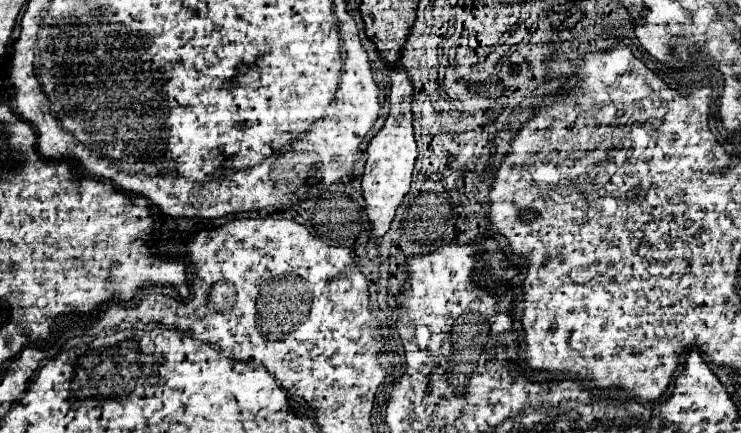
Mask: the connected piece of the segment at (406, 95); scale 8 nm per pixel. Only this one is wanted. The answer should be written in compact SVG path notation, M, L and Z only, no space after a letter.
M401 66L389 68L389 78L391 78L391 98L389 98L391 110L389 110L389 116L387 116L383 128L369 142L367 164L365 164L363 178L361 178L365 212L367 212L367 218L371 222L371 238L373 240L379 240L389 230L389 224L395 216L397 206L401 204L401 200L409 192L411 172L413 172L413 164L417 158L417 146L415 146L413 126L411 126L411 122L413 122L413 114L411 114L413 88L411 88L411 82L407 78L407 72Z

